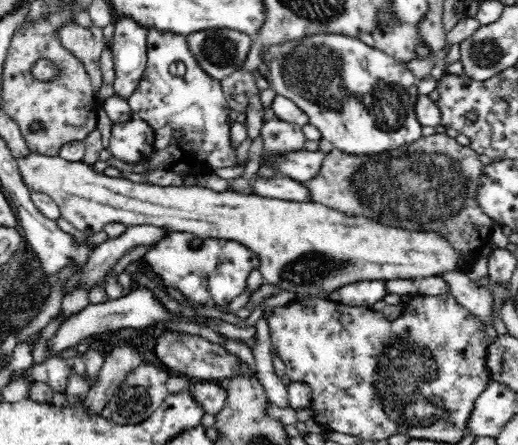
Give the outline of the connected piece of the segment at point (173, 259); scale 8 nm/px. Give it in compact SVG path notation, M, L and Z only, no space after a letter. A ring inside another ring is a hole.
M173 231L148 248L142 257L145 264L160 276L165 286L175 288L187 299L202 307L221 309L246 289L246 279L261 261L247 247L231 239L199 238L187 232Z

